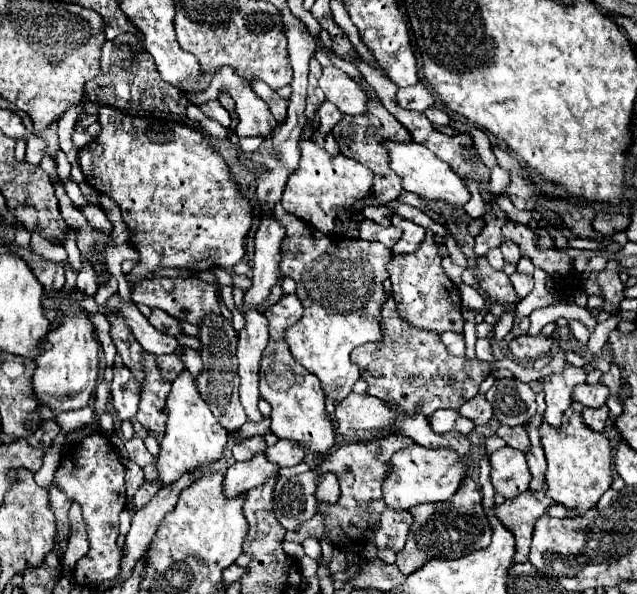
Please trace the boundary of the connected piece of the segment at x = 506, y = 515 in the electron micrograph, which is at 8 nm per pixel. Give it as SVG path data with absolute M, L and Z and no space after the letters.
M540 490L540 492L522 492L520 496L506 500L500 506L494 506L496 518L514 534L516 540L516 554L514 562L526 562L530 552L530 540L536 520L546 514L548 506L554 502Z

